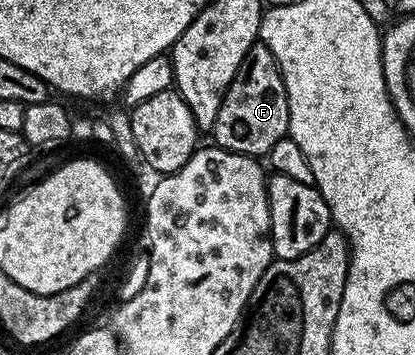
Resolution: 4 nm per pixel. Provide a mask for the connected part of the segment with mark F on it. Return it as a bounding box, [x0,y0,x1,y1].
[210,43,290,158]

